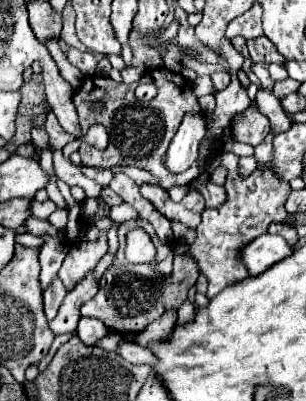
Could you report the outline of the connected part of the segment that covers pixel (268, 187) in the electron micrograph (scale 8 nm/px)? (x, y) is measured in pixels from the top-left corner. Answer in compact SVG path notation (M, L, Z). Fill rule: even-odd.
M222 154L221 165L228 170L225 190L227 201L221 207L205 209L201 213L203 221L197 227L197 239L193 243L191 255L197 259L201 271L209 279L207 297L213 299L225 287L249 277L247 267L241 263L241 247L251 243L259 235L267 233L269 223L283 223L289 213L285 209L285 199L289 197L289 183L281 181L269 169L257 167L249 177L241 177L238 171L239 157L235 154Z

